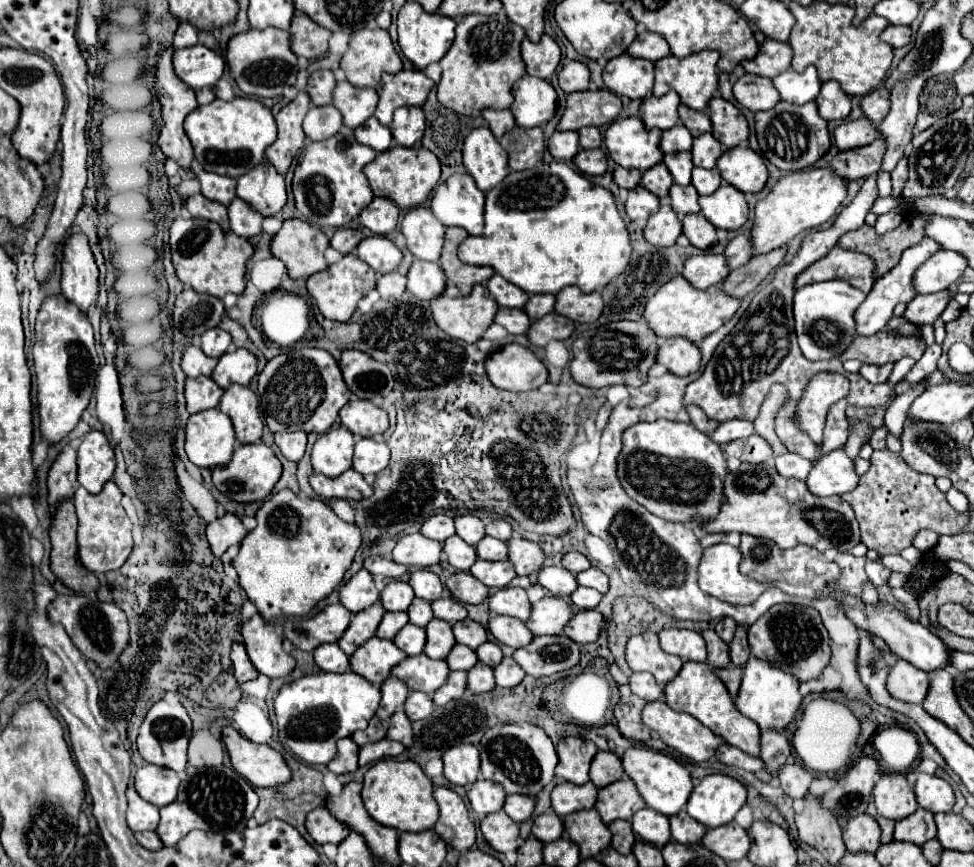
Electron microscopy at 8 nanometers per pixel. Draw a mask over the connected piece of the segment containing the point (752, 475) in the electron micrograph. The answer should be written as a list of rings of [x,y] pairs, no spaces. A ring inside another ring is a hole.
[[[741,464],[737,472],[727,474],[725,496],[727,502],[723,504],[719,516],[713,522],[703,524],[705,530],[771,538],[783,550],[797,544],[807,544],[819,552],[829,548],[847,552],[859,544],[859,524],[851,512],[851,506],[841,500],[841,496],[819,498],[807,490],[805,480],[785,478],[773,464]],[[823,512],[827,512],[827,516],[823,516]]]

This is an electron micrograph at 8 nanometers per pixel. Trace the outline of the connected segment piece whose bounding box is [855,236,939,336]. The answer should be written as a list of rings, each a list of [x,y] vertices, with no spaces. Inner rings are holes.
[[[923,236],[923,240],[921,240],[919,244],[915,244],[915,246],[907,248],[907,250],[903,252],[901,262],[899,262],[899,264],[897,264],[891,272],[887,272],[885,276],[877,278],[875,288],[867,294],[865,302],[863,302],[863,304],[857,308],[857,312],[855,312],[857,334],[871,336],[871,334],[875,334],[875,332],[883,330],[883,328],[885,328],[885,324],[889,322],[889,318],[893,316],[895,306],[897,306],[899,302],[909,304],[909,302],[915,298],[917,290],[915,290],[915,286],[913,286],[913,274],[915,274],[915,270],[917,270],[917,268],[919,268],[919,266],[921,266],[927,258],[931,258],[935,252],[939,252],[939,244],[937,244],[937,240],[933,240],[933,238],[929,238],[929,236]]]

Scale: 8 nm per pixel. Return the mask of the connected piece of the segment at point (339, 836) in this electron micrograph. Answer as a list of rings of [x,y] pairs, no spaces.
[[[325,804],[315,808],[309,816],[307,816],[307,832],[311,834],[311,838],[317,844],[339,844],[343,838],[347,838],[347,834],[351,832],[347,824],[343,824],[341,820],[337,820],[327,808]]]

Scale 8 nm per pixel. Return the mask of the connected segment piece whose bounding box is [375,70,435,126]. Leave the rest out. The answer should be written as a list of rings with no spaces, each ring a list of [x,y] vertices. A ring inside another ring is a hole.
[[[401,70],[397,74],[385,74],[377,86],[379,102],[375,118],[389,126],[393,112],[399,106],[423,106],[433,86],[435,82],[427,78],[423,70]]]

